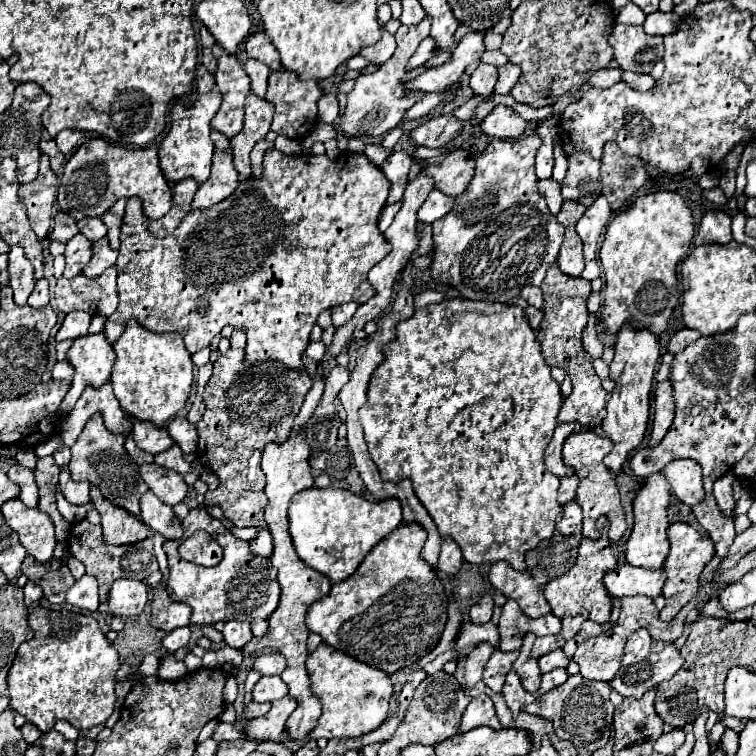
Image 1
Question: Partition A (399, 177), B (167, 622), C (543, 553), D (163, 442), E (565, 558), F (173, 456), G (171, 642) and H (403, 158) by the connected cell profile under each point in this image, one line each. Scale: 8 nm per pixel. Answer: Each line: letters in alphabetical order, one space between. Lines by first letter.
A H
B
C E
D
F
G

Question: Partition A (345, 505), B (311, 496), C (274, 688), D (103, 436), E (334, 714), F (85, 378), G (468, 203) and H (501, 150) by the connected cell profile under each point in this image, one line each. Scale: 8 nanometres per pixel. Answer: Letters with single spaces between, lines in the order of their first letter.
A B
C
D
E
F
G H

